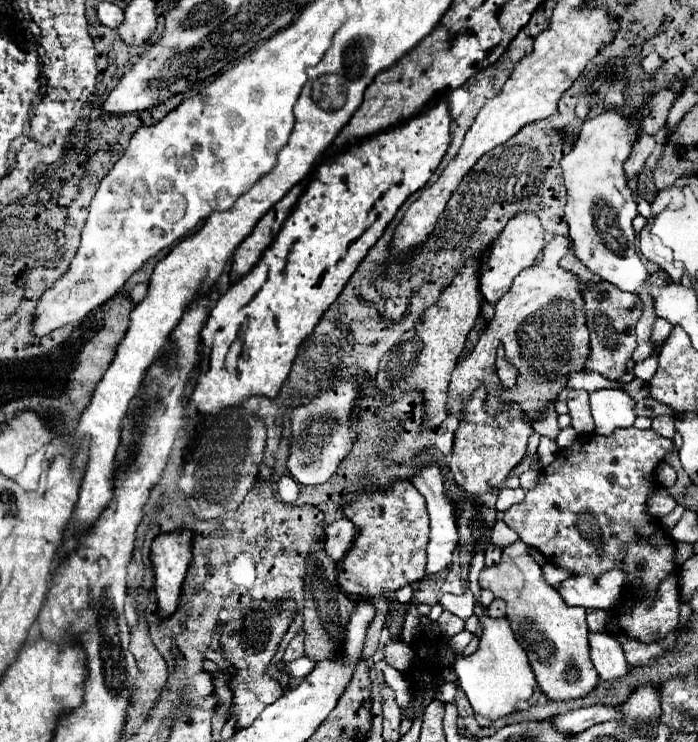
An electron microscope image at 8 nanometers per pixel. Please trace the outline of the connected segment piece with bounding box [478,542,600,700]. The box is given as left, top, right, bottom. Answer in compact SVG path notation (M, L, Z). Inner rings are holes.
M514 542L504 548L504 554L496 568L484 568L480 572L480 588L492 590L496 598L506 602L506 618L528 652L530 666L534 670L536 682L550 700L570 700L586 696L598 684L596 668L590 660L588 646L588 626L584 608L566 606L556 592L542 578L542 568L530 558L524 542Z

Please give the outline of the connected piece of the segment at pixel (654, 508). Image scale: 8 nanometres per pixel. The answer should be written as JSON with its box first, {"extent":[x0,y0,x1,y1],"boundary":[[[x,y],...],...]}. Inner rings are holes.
{"extent":[646,488,676,520],"boundary":[[[656,488],[650,492],[650,502],[646,504],[646,514],[650,514],[650,518],[660,520],[662,516],[670,514],[674,510],[676,502],[674,498],[668,494],[666,488]]]}

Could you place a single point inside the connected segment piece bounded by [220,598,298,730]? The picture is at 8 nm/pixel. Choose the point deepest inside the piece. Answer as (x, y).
(249, 650)

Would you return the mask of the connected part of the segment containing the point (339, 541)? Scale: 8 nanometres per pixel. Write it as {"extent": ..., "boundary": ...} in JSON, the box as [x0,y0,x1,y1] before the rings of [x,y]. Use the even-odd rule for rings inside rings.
{"extent":[324,518,356,562],"boundary":[[[340,518],[326,528],[324,550],[334,562],[340,562],[340,558],[350,550],[354,532],[356,532],[356,526],[348,518]]]}

